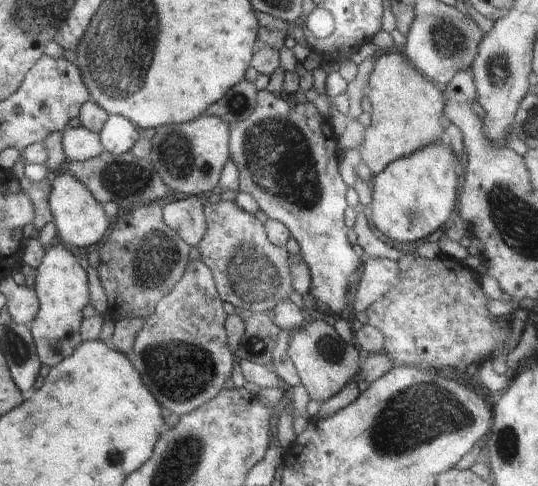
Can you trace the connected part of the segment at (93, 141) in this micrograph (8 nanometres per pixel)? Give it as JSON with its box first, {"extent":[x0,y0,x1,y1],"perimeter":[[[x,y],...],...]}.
{"extent":[62,126,104,162],"perimeter":[[[68,126],[63,132],[62,147],[69,161],[84,162],[99,156],[104,151],[99,134],[82,126],[78,128]]]}

